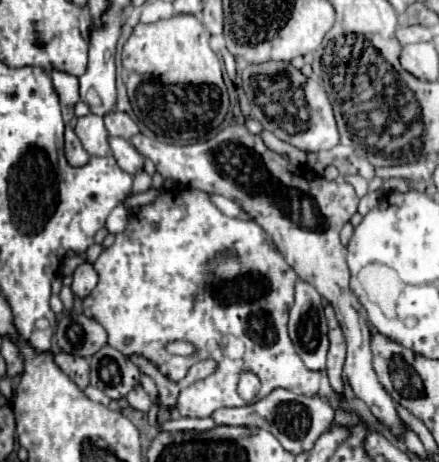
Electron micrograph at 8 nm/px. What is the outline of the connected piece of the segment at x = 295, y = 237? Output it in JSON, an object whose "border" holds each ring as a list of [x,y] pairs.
{"border":[[[133,110],[128,116],[134,120],[134,124],[140,130],[134,138],[130,138],[130,144],[144,158],[150,158],[156,164],[156,170],[158,170],[158,174],[162,174],[162,178],[170,178],[170,180],[186,184],[188,188],[222,194],[222,196],[234,200],[254,222],[258,222],[264,228],[264,232],[272,238],[274,246],[282,252],[286,262],[296,270],[298,278],[304,280],[304,282],[310,282],[332,304],[332,308],[336,310],[336,316],[340,320],[340,326],[344,330],[346,344],[348,344],[344,376],[348,378],[354,394],[368,404],[370,412],[378,418],[378,422],[384,428],[388,428],[392,432],[392,436],[402,436],[406,432],[406,426],[400,420],[400,416],[396,414],[396,408],[394,408],[394,402],[392,402],[390,394],[386,394],[386,390],[382,390],[382,384],[378,382],[378,376],[372,368],[370,326],[368,326],[368,320],[366,320],[366,310],[362,308],[362,304],[356,300],[356,296],[352,294],[352,290],[348,286],[350,284],[350,272],[348,272],[348,266],[346,266],[346,248],[340,244],[340,230],[352,218],[352,214],[358,208],[358,196],[356,196],[354,188],[348,182],[342,182],[342,180],[328,182],[326,178],[322,178],[314,172],[310,172],[310,178],[308,178],[306,168],[294,166],[286,158],[282,158],[280,154],[266,148],[262,138],[256,136],[256,134],[250,134],[246,130],[246,126],[228,126],[220,134],[216,134],[214,138],[182,142],[182,140],[174,140],[174,138],[168,138],[168,136],[156,136],[154,132],[138,120]]]}

